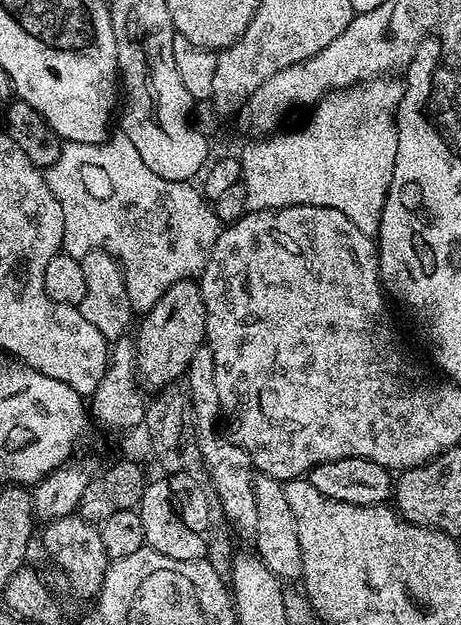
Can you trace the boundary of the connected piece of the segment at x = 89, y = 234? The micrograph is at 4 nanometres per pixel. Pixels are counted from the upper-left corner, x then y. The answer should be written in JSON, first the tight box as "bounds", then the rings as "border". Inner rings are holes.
{"bounds":[44,134,223,310],"border":[[[123,134],[114,135],[112,138],[105,140],[102,144],[70,144],[62,143],[61,153],[59,154],[59,162],[55,162],[49,168],[44,169],[45,181],[51,190],[51,194],[55,194],[55,198],[59,202],[59,206],[63,206],[63,242],[62,249],[69,256],[78,258],[86,256],[93,248],[102,248],[107,254],[111,254],[121,264],[121,269],[125,271],[125,285],[127,286],[127,294],[129,300],[133,304],[134,309],[148,310],[155,306],[155,302],[159,302],[159,298],[171,286],[175,286],[175,282],[180,280],[192,280],[200,277],[201,271],[205,268],[207,258],[211,254],[211,250],[215,246],[215,242],[219,238],[223,227],[221,219],[213,212],[213,205],[206,200],[200,191],[197,192],[192,187],[192,183],[184,180],[164,180],[159,178],[159,174],[155,174],[155,170],[147,170],[147,166],[143,166],[143,158],[139,158],[139,150],[135,150],[135,146],[131,146],[131,142]]]}

